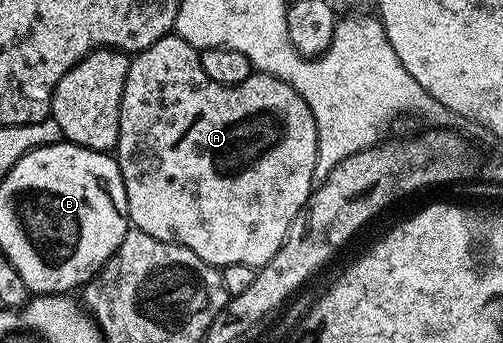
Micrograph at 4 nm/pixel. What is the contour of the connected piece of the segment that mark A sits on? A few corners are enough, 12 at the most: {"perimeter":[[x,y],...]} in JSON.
{"perimeter":[[131,58],[114,150],[135,228],[263,266],[314,192],[281,77]]}

